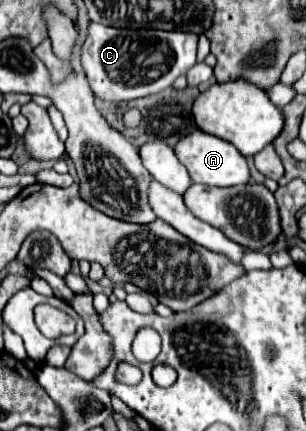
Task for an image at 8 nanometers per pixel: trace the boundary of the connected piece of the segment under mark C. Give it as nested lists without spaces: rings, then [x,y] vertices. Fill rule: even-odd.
[[[90,23],[88,35],[80,49],[80,61],[86,73],[86,79],[90,83],[90,89],[98,99],[112,101],[112,103],[132,101],[132,99],[140,99],[140,97],[164,91],[174,83],[178,75],[184,75],[196,63],[196,43],[198,43],[196,33],[158,31],[158,29],[116,29],[100,23]]]

